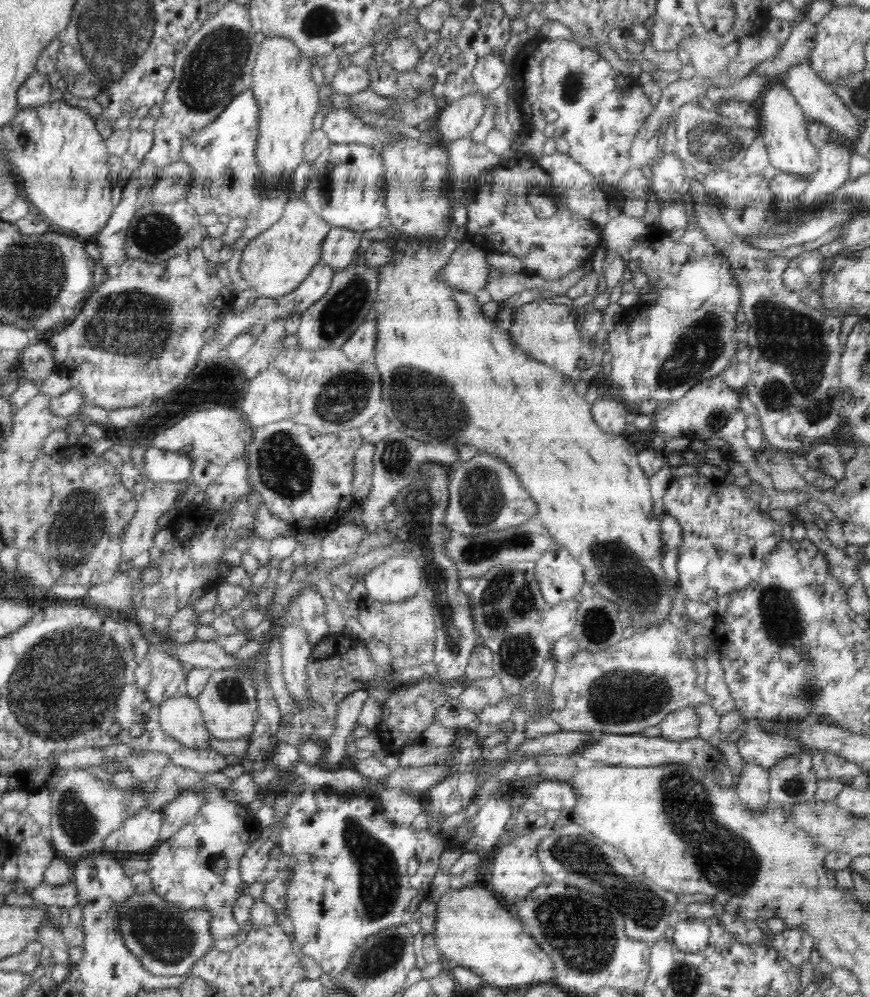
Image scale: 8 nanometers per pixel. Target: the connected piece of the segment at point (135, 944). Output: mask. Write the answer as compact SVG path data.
M153 890L136 893L123 903L118 903L115 906L115 918L126 949L140 959L144 970L154 976L186 975L189 981L193 981L190 975L192 966L215 946L213 936L210 935L208 911L180 909L174 903L161 899Z

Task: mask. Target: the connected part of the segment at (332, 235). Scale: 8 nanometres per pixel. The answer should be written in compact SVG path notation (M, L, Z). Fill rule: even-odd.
M332 226L322 242L321 260L333 271L344 270L356 260L358 250L367 240L368 237L365 234Z

